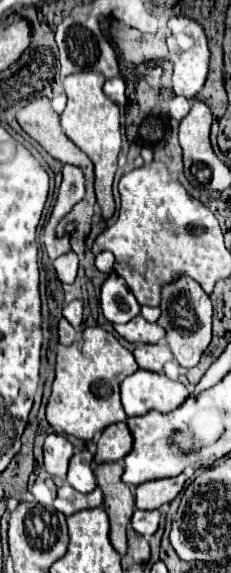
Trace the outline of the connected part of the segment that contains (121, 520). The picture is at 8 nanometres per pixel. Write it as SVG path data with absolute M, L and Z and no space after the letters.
M106 462L94 466L96 482L104 492L104 510L110 518L110 542L118 554L126 554L126 528L136 510L132 488L122 482L122 464Z

